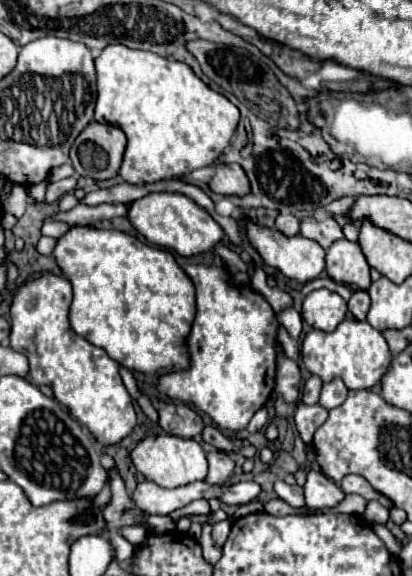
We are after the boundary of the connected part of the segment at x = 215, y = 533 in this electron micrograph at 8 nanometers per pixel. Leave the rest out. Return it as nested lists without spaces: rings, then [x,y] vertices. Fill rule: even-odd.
[[[224,520],[224,522],[216,522],[214,528],[212,528],[212,540],[216,546],[222,546],[230,534],[230,526],[232,526],[232,520]]]

